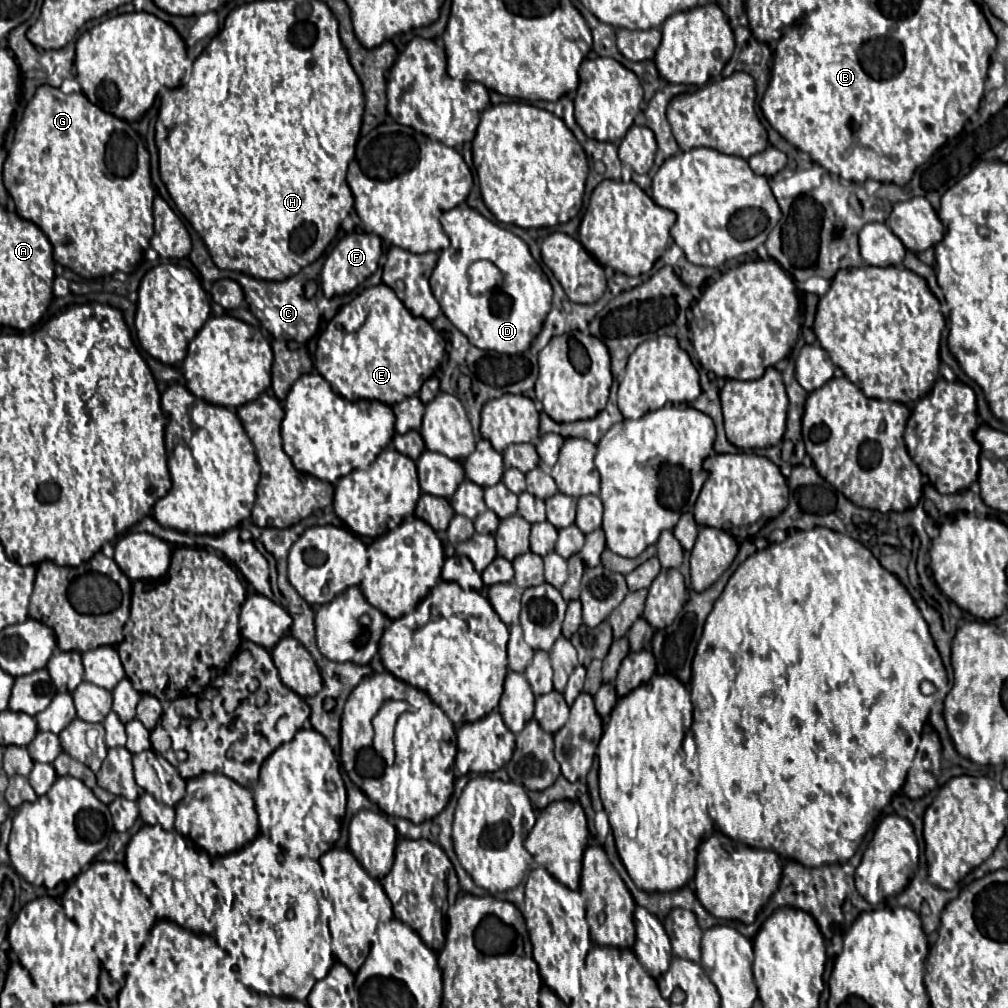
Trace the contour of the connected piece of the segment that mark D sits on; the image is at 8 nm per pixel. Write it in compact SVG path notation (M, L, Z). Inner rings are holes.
M457 206L451 212L445 212L441 216L441 226L449 236L451 246L439 254L439 262L431 274L431 290L443 314L481 350L495 350L501 354L529 350L551 310L553 288L541 266L533 260L527 244L469 206ZM475 260L491 260L503 272L507 286L485 296L471 296L467 268Z

